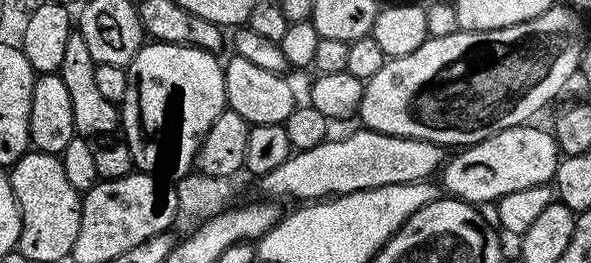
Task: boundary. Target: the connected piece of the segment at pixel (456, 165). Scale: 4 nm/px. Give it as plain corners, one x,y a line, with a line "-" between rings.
525,123
515,125
506,131
498,131
490,135
490,139
478,142
477,145
470,145
459,150
457,157
449,156
442,166
444,173
445,194
453,198
467,201
469,203
481,203
480,201
489,201
495,203
501,197
510,195
510,191
522,191
526,187
535,185
548,185
555,178
556,168
559,167
562,154
560,148
556,145
556,138
551,132
544,129
535,129
535,124

